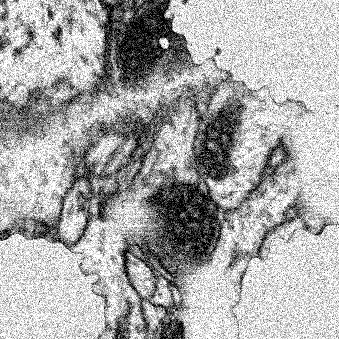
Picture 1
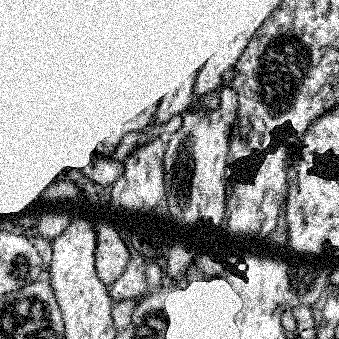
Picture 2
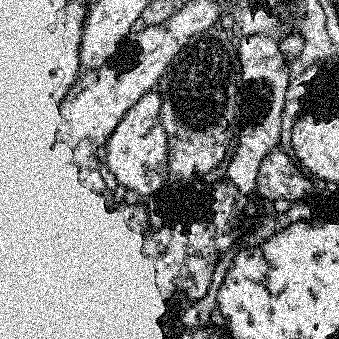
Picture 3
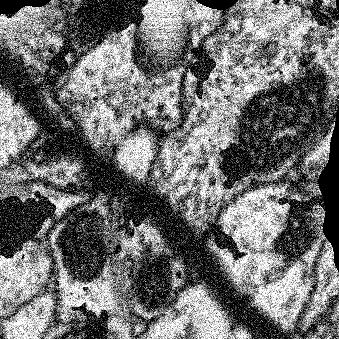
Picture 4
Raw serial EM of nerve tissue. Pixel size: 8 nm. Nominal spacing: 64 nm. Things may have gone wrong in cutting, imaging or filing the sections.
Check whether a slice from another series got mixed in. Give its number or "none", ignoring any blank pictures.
none

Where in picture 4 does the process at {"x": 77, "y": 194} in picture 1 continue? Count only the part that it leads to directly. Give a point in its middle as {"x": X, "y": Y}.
{"x": 21, "y": 332}

